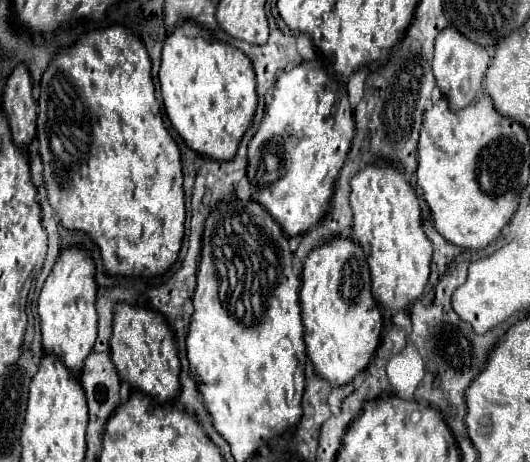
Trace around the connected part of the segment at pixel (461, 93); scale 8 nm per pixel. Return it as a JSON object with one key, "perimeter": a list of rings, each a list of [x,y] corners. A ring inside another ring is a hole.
{"perimeter":[[[448,26],[438,34],[436,44],[434,44],[434,60],[432,60],[432,70],[438,88],[444,92],[444,96],[450,100],[450,106],[454,110],[460,110],[476,100],[476,94],[482,90],[482,80],[488,70],[490,56],[482,46],[476,46],[474,42],[468,42],[464,34],[460,34],[454,26]]]}

